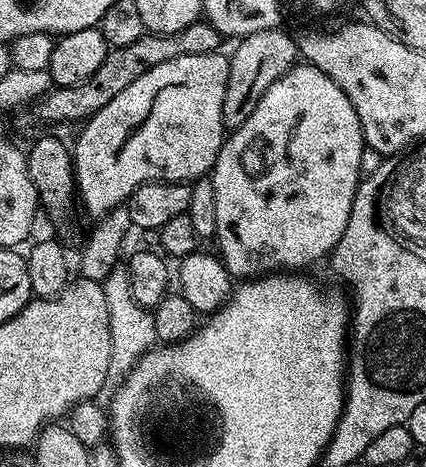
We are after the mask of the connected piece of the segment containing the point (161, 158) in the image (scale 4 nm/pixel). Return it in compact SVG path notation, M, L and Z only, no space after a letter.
M216 52L214 54L202 54L201 56L177 56L177 60L165 60L165 64L157 64L157 68L149 68L129 88L124 88L118 96L113 96L105 108L101 108L93 117L86 119L82 123L83 131L79 134L79 139L73 142L73 157L75 160L75 188L78 201L83 202L83 206L92 214L92 219L98 220L104 214L118 206L124 205L131 193L139 186L144 186L147 182L178 182L180 184L190 184L196 178L210 175L215 169L215 161L221 152L225 141L225 127L223 124L223 105L225 104L225 84L229 80L229 58L226 53Z

